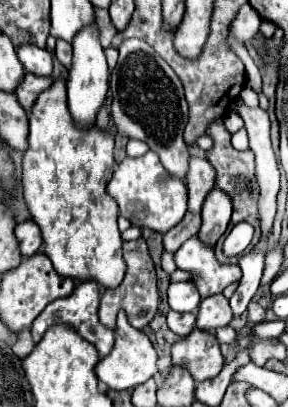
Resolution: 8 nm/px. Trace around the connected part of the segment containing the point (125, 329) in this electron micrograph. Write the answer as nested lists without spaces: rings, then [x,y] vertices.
[[[119,313],[117,329],[115,329],[115,347],[95,367],[95,373],[97,373],[99,381],[103,381],[109,389],[123,391],[123,389],[133,389],[133,387],[145,383],[157,371],[159,371],[157,369],[157,351],[153,349],[153,343],[149,341],[149,337],[143,331],[137,331],[135,327],[131,327],[123,313]]]

